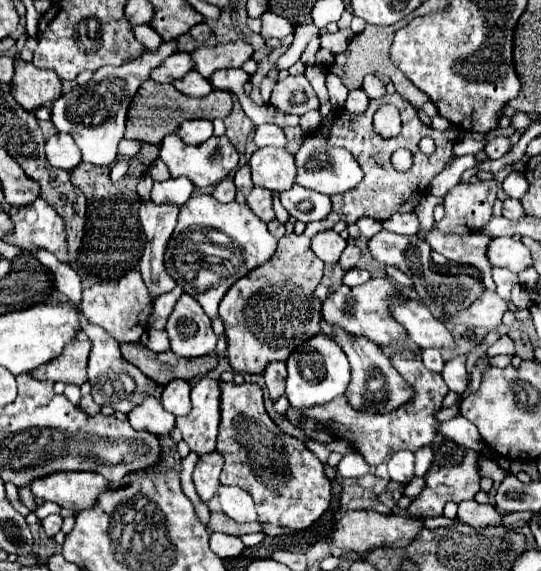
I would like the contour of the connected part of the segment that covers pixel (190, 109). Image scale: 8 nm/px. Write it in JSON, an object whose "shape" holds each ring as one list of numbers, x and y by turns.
{"shape":[[146,80,136,96,130,102,128,118,126,118,126,132,124,138,128,140,146,140,152,144,160,144,162,138,170,132,176,132,184,120,216,120,226,118,232,110,232,94,224,90,214,90,204,98,188,98,180,94,172,84,154,84,152,80]]}

